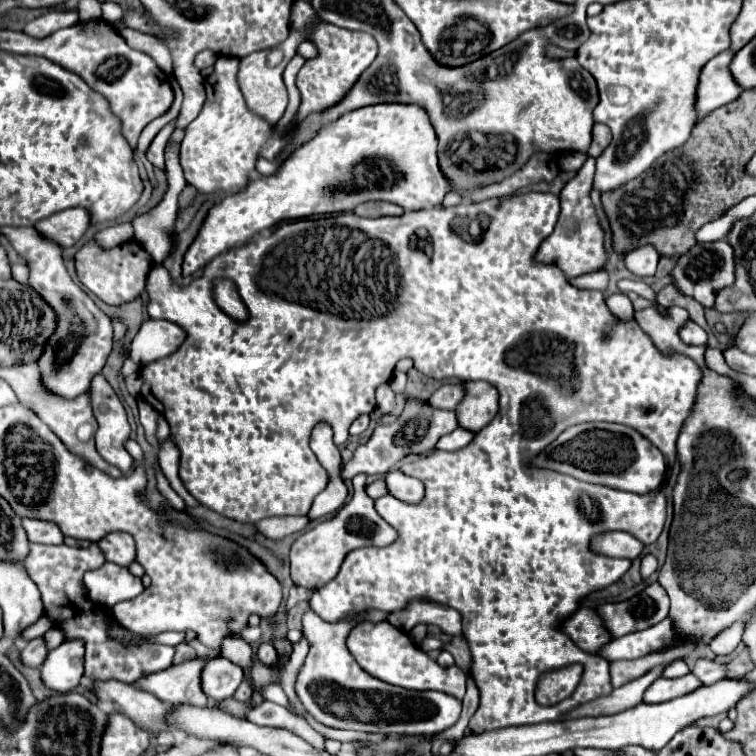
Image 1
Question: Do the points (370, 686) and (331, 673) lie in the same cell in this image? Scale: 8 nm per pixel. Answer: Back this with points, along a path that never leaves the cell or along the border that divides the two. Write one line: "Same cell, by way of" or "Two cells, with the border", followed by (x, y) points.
Same cell, by way of (351, 683)

